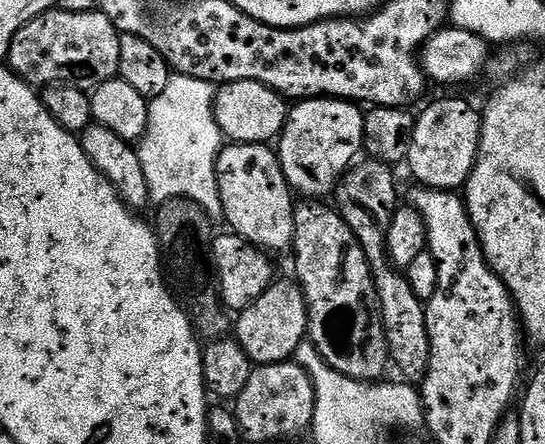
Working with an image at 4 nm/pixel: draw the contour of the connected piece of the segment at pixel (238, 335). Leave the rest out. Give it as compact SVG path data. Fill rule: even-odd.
M273 283L234 320L234 339L246 350L253 365L282 364L299 353L300 344L308 336L308 303L299 283Z

